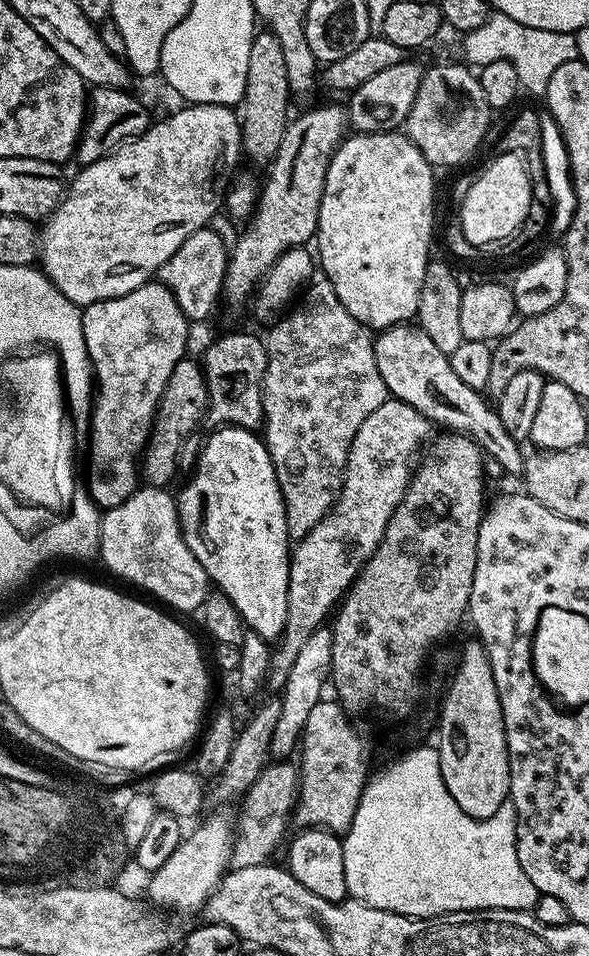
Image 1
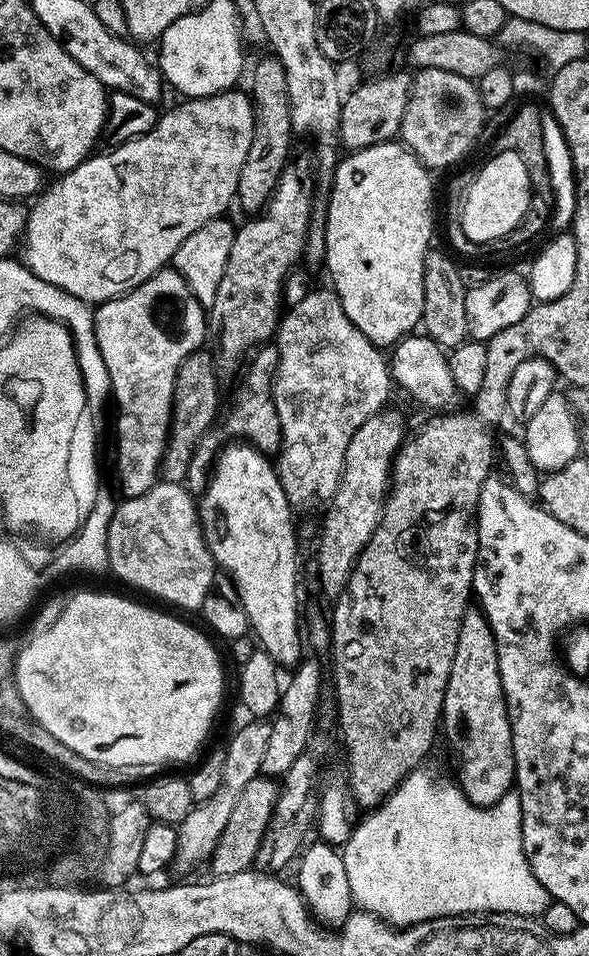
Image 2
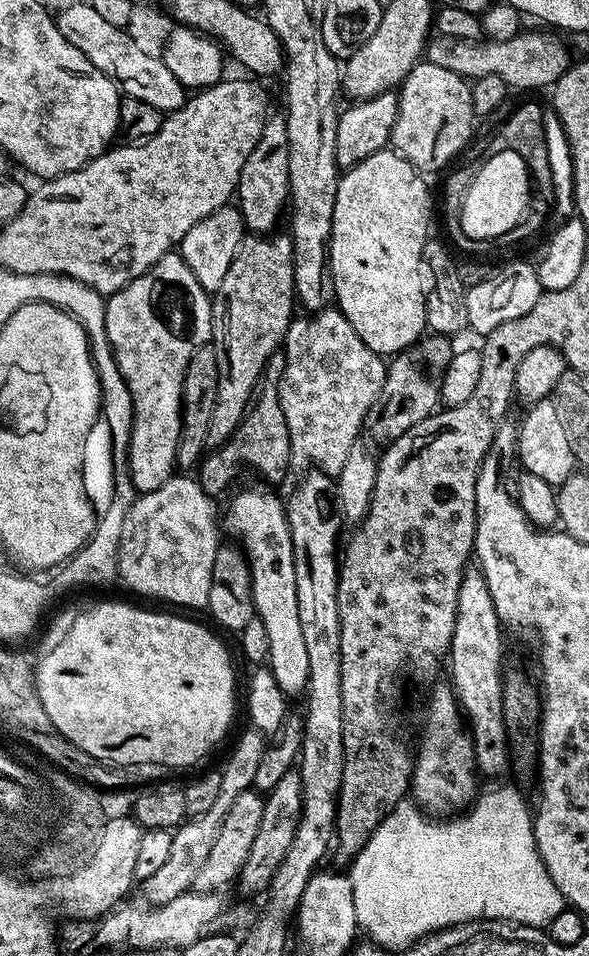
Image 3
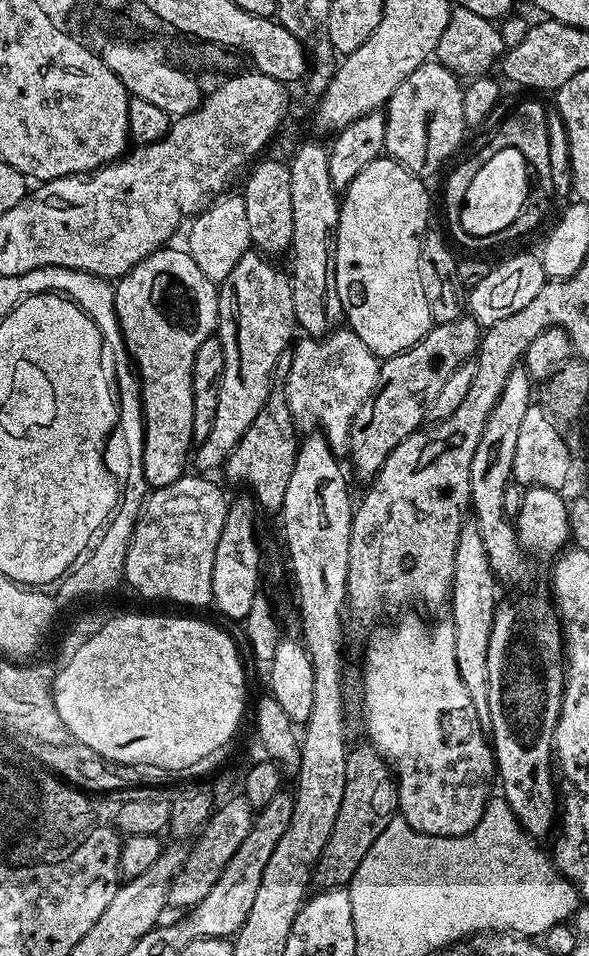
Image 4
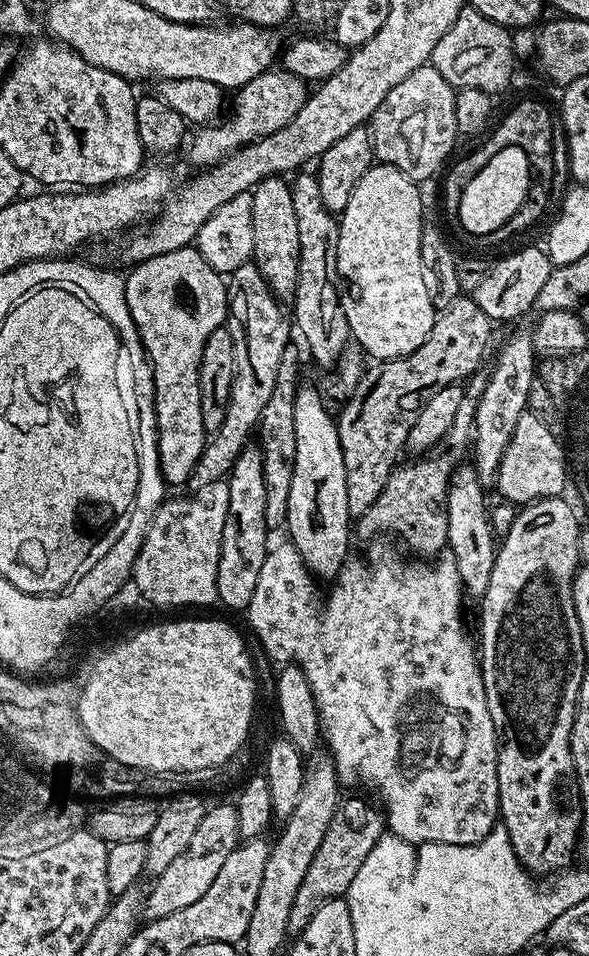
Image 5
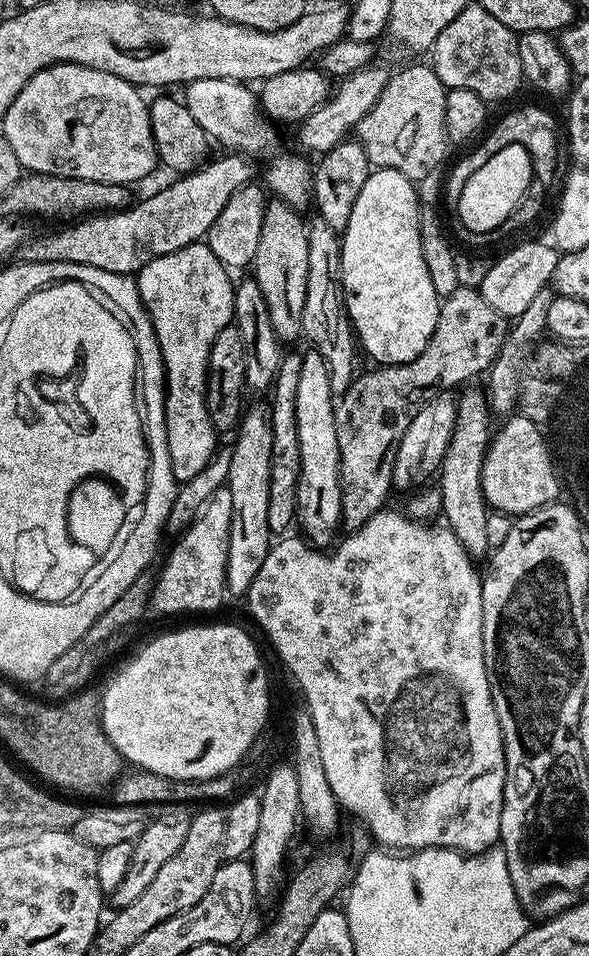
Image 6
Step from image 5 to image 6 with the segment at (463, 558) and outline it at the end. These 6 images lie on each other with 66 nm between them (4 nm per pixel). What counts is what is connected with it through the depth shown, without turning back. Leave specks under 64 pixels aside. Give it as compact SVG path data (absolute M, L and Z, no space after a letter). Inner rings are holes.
M465 387L456 401L456 425L450 446L440 463L438 491L443 523L473 558L481 558L484 555L487 557L490 552L486 542L486 518L490 509L484 502L482 490L482 466L490 440L490 409L485 389L472 387Z

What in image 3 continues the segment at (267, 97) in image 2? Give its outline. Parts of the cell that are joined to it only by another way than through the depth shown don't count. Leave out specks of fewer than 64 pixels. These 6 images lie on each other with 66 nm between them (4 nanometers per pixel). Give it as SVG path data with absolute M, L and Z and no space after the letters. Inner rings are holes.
M269 115L268 121L262 126L262 138L258 138L258 146L254 146L254 150L250 150L250 158L246 158L246 166L242 166L242 174L238 174L238 182L236 183L235 203L238 205L242 218L244 219L245 229L252 234L268 234L273 231L272 228L280 220L280 215L285 215L286 205L289 203L288 183L290 182L290 150L288 149L288 135L286 134L286 119L283 115Z

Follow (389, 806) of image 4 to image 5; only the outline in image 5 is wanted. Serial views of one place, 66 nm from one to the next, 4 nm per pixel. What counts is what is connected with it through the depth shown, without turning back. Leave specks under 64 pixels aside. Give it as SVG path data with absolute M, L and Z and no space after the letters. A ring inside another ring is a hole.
M356 796L349 800L348 797L341 799L336 805L334 818L330 818L330 826L326 826L326 835L322 837L318 851L306 870L306 878L302 878L302 886L298 886L294 906L290 906L289 933L298 934L306 930L306 922L310 922L310 918L314 918L315 912L321 906L326 906L326 902L347 897L350 882L354 882L362 862L366 862L370 850L374 850L385 832L386 821L379 807L371 808L366 801Z

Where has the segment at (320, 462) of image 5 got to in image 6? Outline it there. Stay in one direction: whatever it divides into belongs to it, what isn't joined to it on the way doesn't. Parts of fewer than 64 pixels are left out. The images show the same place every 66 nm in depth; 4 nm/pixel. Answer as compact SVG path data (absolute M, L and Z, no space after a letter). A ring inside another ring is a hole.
M315 350L305 351L302 355L302 371L298 373L294 411L298 413L298 451L302 453L295 523L298 528L300 524L299 531L307 543L324 550L337 539L336 531L341 531L342 528L342 494L336 404L330 386L330 370L326 370L322 354Z

